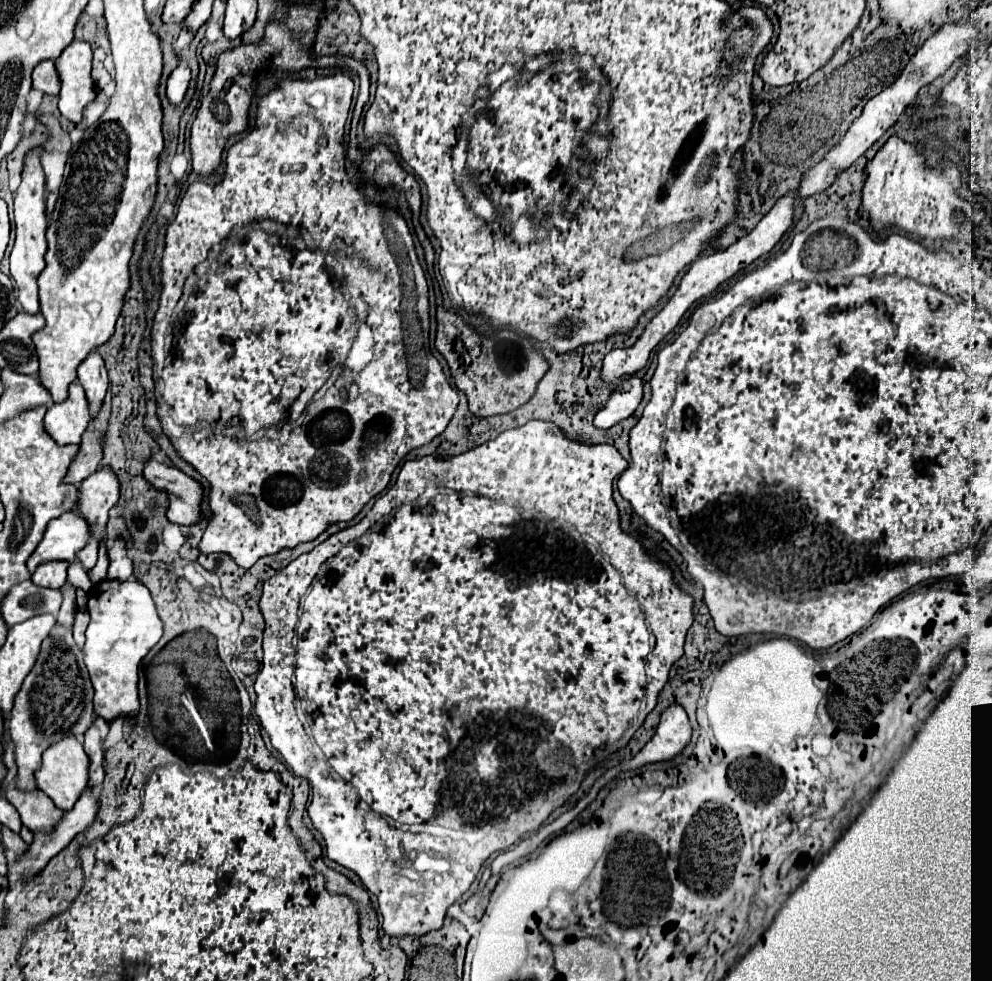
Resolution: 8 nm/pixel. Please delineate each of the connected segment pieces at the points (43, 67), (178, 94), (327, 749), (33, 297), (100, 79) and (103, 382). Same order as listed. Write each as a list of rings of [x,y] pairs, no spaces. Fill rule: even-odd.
[[[44,60],[34,68],[32,86],[44,94],[58,94],[60,78],[58,78],[58,70],[54,68],[54,60]]]
[[[180,62],[180,66],[170,74],[168,86],[166,86],[166,96],[172,104],[180,104],[186,96],[190,84],[190,66],[186,62]]]
[[[530,420],[524,426],[504,430],[494,440],[468,452],[450,458],[424,456],[404,462],[396,484],[374,502],[372,510],[358,524],[328,536],[312,552],[302,554],[264,582],[260,598],[260,610],[266,620],[264,660],[254,684],[254,712],[284,764],[296,776],[308,780],[312,790],[308,816],[326,844],[326,856],[354,870],[364,887],[378,898],[386,936],[424,936],[440,930],[446,910],[470,890],[480,866],[492,854],[508,850],[524,834],[536,832],[580,788],[580,782],[596,764],[628,744],[630,736],[644,722],[644,716],[656,706],[658,692],[668,682],[672,664],[684,654],[684,636],[692,624],[692,598],[674,584],[672,572],[666,566],[648,558],[642,544],[620,530],[618,508],[612,500],[612,482],[626,466],[628,462],[612,444],[576,442],[566,438],[554,422]],[[428,484],[448,490],[422,494]],[[552,518],[562,518],[592,538],[562,538],[558,522]],[[514,542],[526,544],[526,570],[514,570]],[[302,596],[304,610],[298,616]],[[644,698],[646,706],[642,708]]]
[[[44,146],[32,148],[24,158],[22,168],[22,182],[14,194],[14,222],[16,222],[16,242],[10,254],[10,274],[16,280],[18,286],[18,300],[22,308],[28,314],[40,312],[40,298],[38,298],[38,286],[36,278],[44,270],[44,254],[46,254],[46,228],[48,228],[48,216],[46,216],[46,174],[40,164],[40,152]]]
[[[96,48],[96,50],[94,50],[94,68],[92,68],[92,78],[94,78],[94,82],[96,82],[98,88],[104,88],[104,86],[110,82],[110,72],[104,68],[104,58],[106,58],[104,48]]]
[[[90,352],[82,360],[82,364],[78,366],[78,380],[86,390],[90,412],[92,416],[96,416],[108,390],[108,372],[104,366],[104,358],[98,352]]]

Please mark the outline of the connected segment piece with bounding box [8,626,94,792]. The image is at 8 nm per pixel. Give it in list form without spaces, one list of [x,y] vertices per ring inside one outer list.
[[[54,626],[50,638],[42,642],[42,652],[32,672],[26,676],[20,692],[14,698],[14,708],[8,720],[8,734],[16,754],[16,788],[22,792],[38,790],[34,772],[40,766],[42,752],[68,736],[84,734],[94,722],[94,688],[88,678],[84,654],[72,638],[72,630]]]

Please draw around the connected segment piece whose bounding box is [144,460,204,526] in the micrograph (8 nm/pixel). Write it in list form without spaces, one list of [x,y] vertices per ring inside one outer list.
[[[150,460],[146,464],[144,474],[152,486],[168,490],[168,494],[170,494],[168,520],[170,522],[192,526],[204,518],[202,508],[200,508],[204,488],[200,482],[196,482],[194,478],[190,478],[188,474],[184,474],[178,468],[170,468],[156,460]]]

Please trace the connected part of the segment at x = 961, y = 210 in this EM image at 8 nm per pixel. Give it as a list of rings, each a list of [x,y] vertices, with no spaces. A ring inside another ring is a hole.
[[[890,136],[890,140],[866,164],[866,180],[862,184],[862,206],[868,212],[870,226],[878,234],[888,230],[890,226],[898,226],[912,236],[928,240],[942,240],[942,238],[970,240],[976,228],[976,220],[974,220],[974,206],[958,194],[958,190],[964,184],[962,172],[950,160],[942,160],[938,167],[946,168],[930,169],[926,166],[926,150],[922,142],[904,142],[898,136]]]

